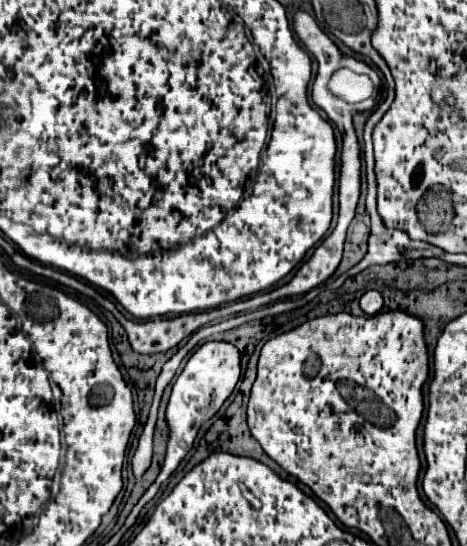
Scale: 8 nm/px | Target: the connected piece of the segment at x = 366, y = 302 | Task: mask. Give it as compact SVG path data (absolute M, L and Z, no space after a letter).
M367 290L367 292L361 296L359 306L361 306L361 310L363 310L367 316L375 316L375 314L381 312L381 308L383 308L383 296L381 296L377 290Z

